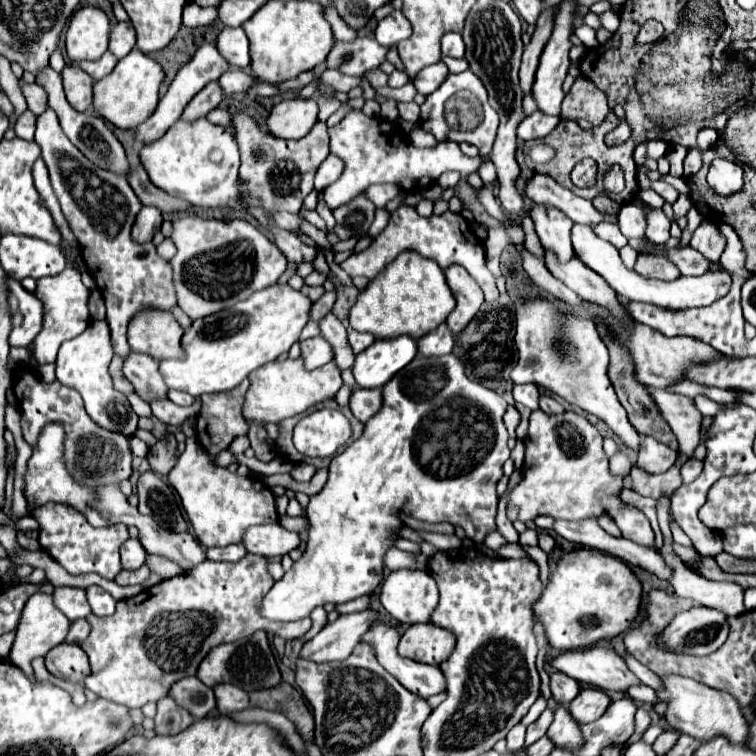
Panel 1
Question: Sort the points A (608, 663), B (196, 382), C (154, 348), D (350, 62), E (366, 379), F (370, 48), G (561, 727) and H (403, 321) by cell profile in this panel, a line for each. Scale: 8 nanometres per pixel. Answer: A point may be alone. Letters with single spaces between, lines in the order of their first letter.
A
B
C
D F
E
G
H

